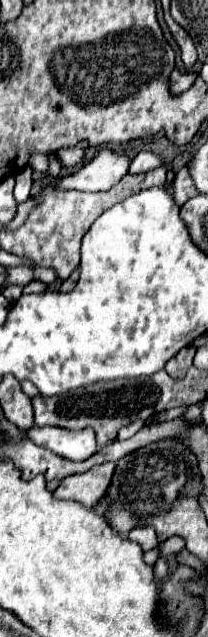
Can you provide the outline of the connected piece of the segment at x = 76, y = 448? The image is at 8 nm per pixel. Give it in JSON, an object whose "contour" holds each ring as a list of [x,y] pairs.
{"contour":[[[35,426],[27,432],[27,436],[35,444],[45,446],[67,460],[83,460],[97,452],[95,432],[91,428],[63,430],[57,426],[43,426],[43,428]]]}

